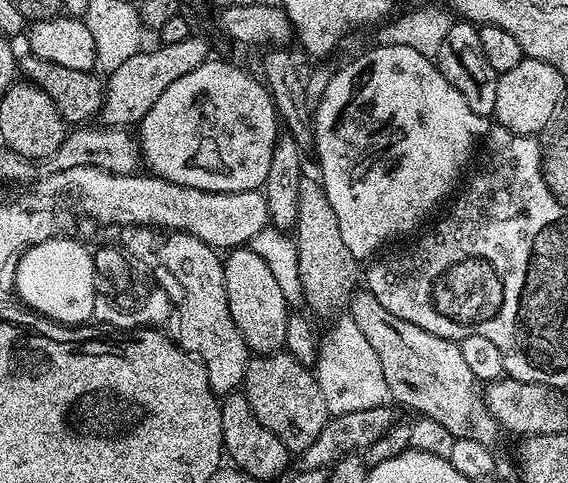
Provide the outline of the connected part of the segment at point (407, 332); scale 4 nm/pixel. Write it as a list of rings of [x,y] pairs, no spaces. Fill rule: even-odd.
[[[368,287],[358,288],[354,292],[347,313],[355,319],[375,355],[379,355],[379,367],[383,367],[383,379],[387,379],[389,396],[394,402],[398,401],[398,406],[407,405],[415,409],[416,414],[439,423],[455,438],[475,439],[484,445],[496,446],[497,436],[502,436],[503,430],[489,414],[482,386],[467,368],[458,342],[431,335],[431,331],[423,331],[423,327],[415,327],[415,323],[399,319],[399,315],[391,315],[391,311],[375,299]]]

